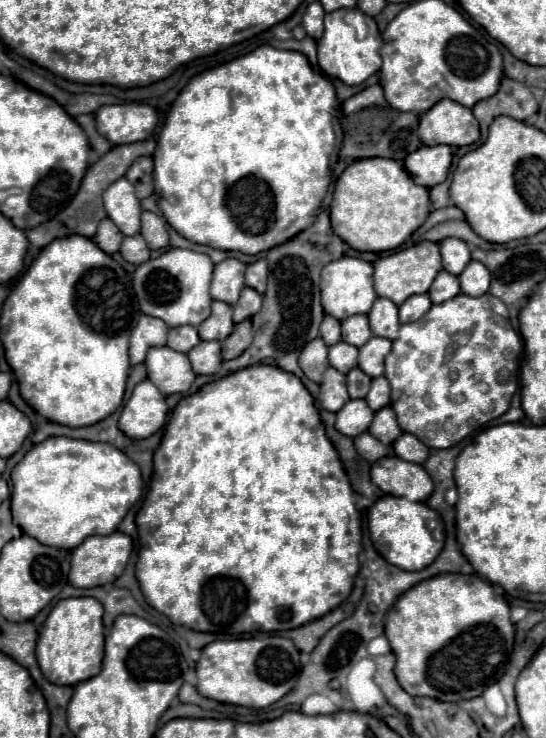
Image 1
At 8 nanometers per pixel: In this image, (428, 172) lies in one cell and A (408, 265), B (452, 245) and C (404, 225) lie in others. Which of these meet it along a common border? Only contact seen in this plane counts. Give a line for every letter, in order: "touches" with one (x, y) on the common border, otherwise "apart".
A: apart
B: apart
C: touches (412, 178)

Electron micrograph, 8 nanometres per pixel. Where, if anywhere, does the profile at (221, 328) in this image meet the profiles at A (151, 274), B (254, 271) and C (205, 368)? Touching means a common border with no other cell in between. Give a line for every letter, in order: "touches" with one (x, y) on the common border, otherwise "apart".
A: touches (208, 316)
B: apart
C: touches (211, 339)

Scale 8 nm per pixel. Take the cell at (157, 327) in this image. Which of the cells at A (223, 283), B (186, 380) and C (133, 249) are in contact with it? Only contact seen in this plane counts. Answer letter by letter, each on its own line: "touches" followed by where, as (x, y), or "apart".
A: apart
B: touches (150, 348)
C: apart

